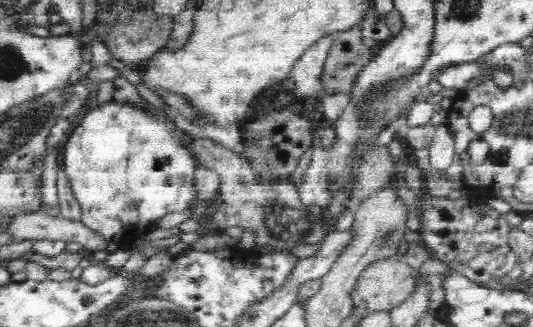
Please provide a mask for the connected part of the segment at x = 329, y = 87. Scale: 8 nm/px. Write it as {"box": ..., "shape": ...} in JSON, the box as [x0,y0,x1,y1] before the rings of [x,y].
{"box":[322,26,373,96],"shape":[[[359,26],[336,34],[322,76],[326,96],[335,92],[348,94],[356,73],[373,57],[371,49],[362,44]]]}

